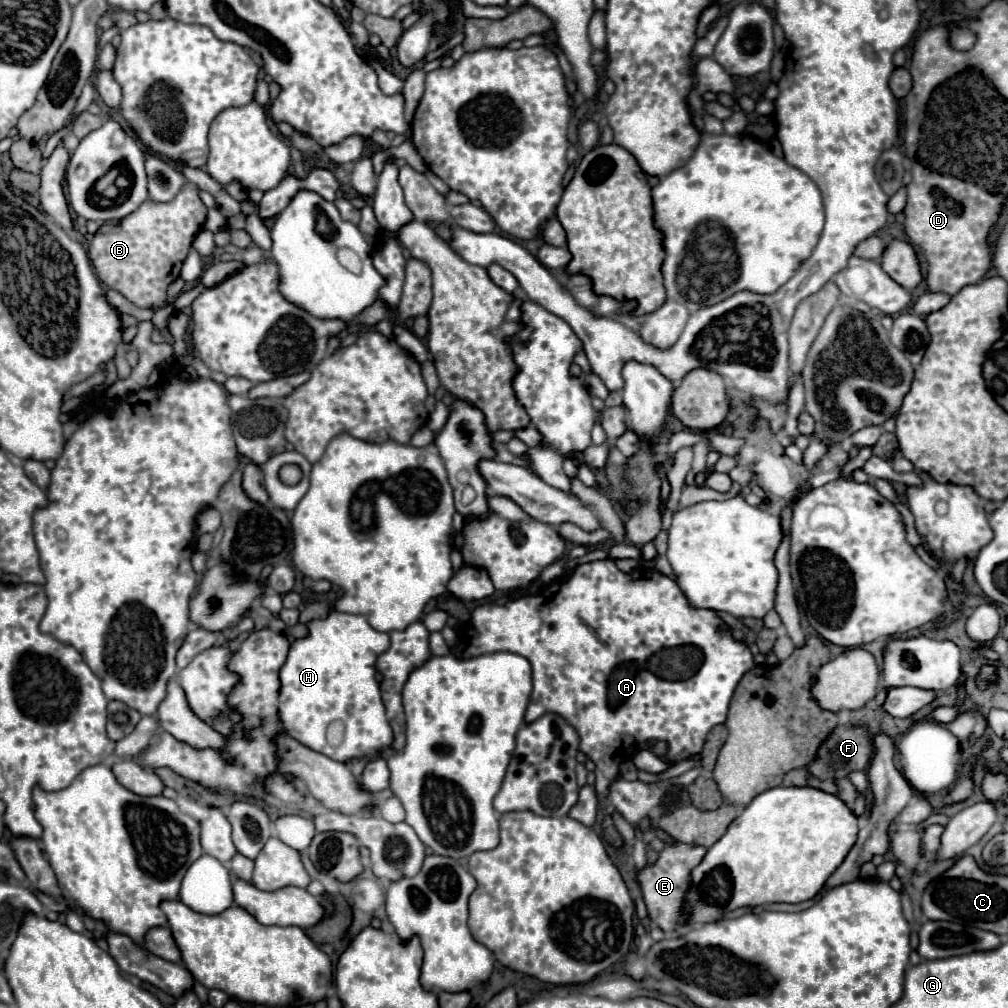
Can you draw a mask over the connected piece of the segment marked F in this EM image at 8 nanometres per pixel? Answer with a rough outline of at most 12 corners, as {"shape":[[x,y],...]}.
{"shape":[[839,726],[807,770],[821,780],[865,770],[865,728]]}

